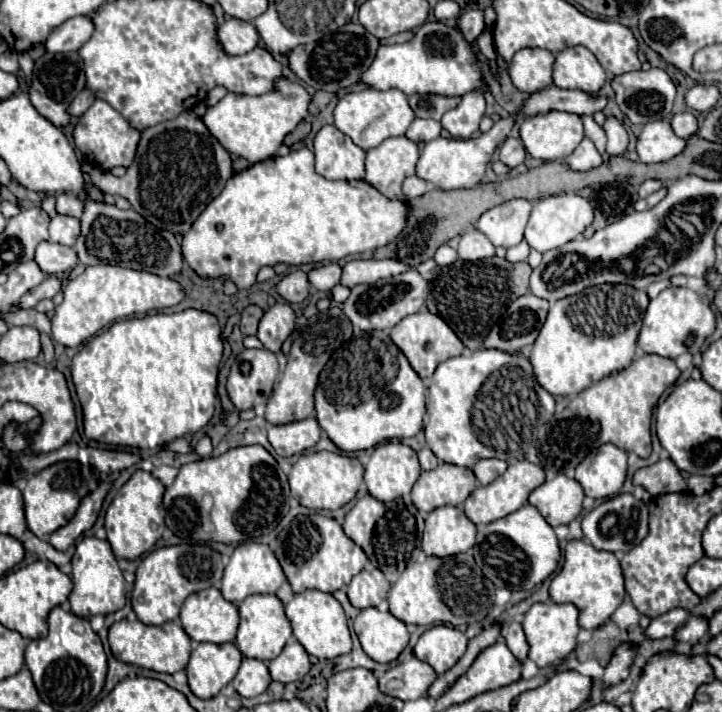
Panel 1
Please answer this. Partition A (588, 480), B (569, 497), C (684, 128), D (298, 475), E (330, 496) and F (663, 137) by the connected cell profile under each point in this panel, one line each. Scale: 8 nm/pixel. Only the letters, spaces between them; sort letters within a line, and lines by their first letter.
A
B
C
D E
F

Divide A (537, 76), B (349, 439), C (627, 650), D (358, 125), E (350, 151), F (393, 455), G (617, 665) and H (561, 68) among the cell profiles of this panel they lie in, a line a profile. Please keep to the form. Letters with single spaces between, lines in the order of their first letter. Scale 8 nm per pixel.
A
B
C G
D
E
F
H

